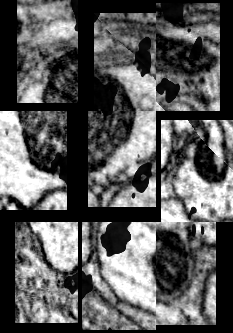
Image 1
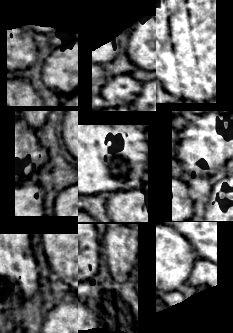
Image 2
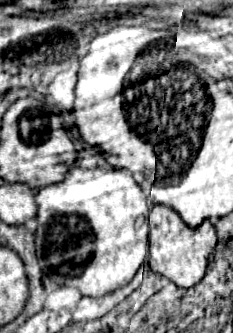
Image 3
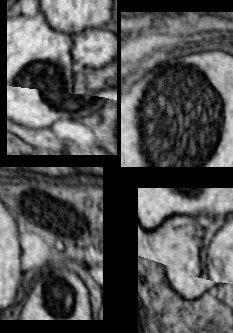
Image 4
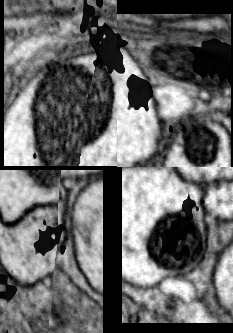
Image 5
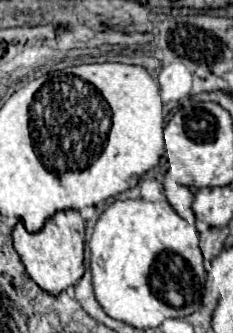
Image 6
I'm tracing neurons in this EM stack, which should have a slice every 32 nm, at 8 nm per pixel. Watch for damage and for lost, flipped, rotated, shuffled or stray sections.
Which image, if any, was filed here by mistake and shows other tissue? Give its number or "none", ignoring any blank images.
2

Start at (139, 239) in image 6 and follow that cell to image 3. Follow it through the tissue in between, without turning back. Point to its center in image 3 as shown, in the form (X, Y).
(96, 227)

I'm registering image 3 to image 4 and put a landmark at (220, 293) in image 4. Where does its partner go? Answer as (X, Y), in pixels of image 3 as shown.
(158, 284)

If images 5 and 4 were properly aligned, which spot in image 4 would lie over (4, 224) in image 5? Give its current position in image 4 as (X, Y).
(143, 230)

